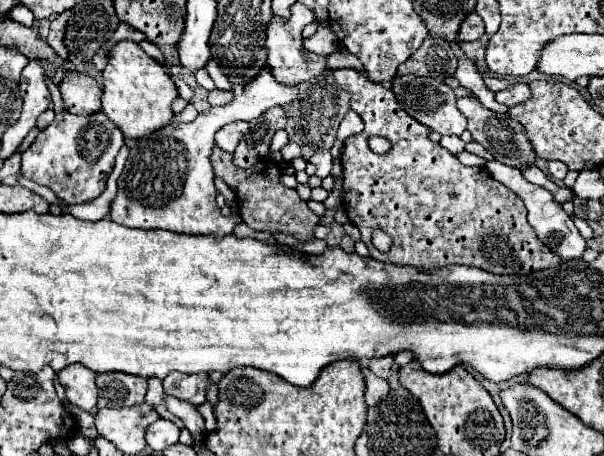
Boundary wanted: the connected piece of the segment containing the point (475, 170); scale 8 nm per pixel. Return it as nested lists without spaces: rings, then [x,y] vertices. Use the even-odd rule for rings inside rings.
[[[336,68],[334,70],[334,78],[338,82],[338,86],[342,86],[342,90],[350,92],[350,106],[356,114],[360,114],[362,122],[364,122],[364,132],[358,134],[358,136],[350,136],[346,142],[344,142],[344,154],[342,154],[342,190],[344,190],[344,210],[348,214],[348,218],[358,226],[360,234],[362,234],[362,242],[368,246],[370,250],[370,256],[372,258],[378,258],[382,262],[392,262],[392,264],[408,264],[408,266],[416,266],[420,270],[436,270],[436,268],[442,268],[442,266],[450,266],[450,264],[468,264],[468,266],[476,266],[476,268],[482,268],[482,270],[488,270],[488,272],[494,272],[494,274],[528,274],[528,272],[536,272],[536,270],[542,270],[542,268],[548,268],[548,266],[558,266],[562,260],[558,258],[558,254],[550,252],[536,236],[536,232],[532,230],[532,226],[528,224],[526,220],[526,206],[522,202],[522,198],[518,198],[512,190],[506,190],[506,186],[494,178],[490,178],[490,172],[486,168],[478,168],[478,166],[464,166],[456,160],[454,154],[450,154],[448,150],[444,150],[440,144],[432,142],[428,138],[428,130],[426,126],[422,126],[420,122],[416,122],[414,118],[410,118],[396,102],[394,98],[394,92],[384,88],[382,84],[374,84],[370,80],[364,78],[362,72],[354,70],[354,68]],[[370,136],[382,136],[382,138],[388,138],[392,142],[392,148],[390,152],[378,156],[374,154],[370,148],[368,148],[368,138]],[[374,228],[382,228],[392,240],[392,248],[388,252],[380,252],[372,246],[372,230]]]

